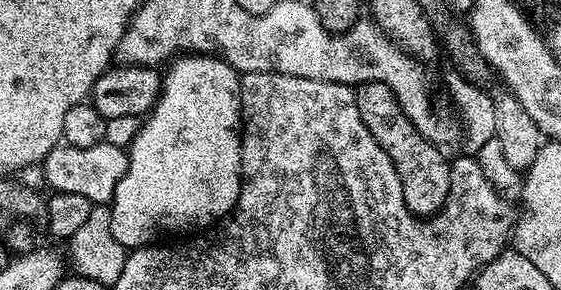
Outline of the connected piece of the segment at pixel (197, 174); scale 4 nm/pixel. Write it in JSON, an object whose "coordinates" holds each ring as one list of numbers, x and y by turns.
{"coordinates":[[182,54,177,57,169,65,170,69,165,69,162,78,162,93,158,95,158,100,154,104,154,107,150,109,148,115,141,121,141,128,136,133,135,138,128,147,128,159,124,165,124,171,122,177,118,180,118,185,114,188,114,194,112,197,112,203,109,205,110,221,112,222,112,238,116,238,116,242,120,242,120,246,124,246,127,250,133,250,135,248,145,248,153,245,157,236,170,236,173,232,190,232,186,234,194,234,197,228,209,229,211,226,217,225,223,218,229,216,230,211,234,209,235,204,238,202,238,195,242,189,242,177,244,172,244,161,242,158,242,138,240,135,240,73,238,73,232,65,226,60,220,59,218,56,211,56,209,54]]}

